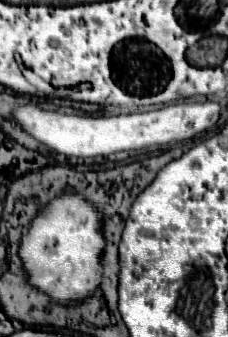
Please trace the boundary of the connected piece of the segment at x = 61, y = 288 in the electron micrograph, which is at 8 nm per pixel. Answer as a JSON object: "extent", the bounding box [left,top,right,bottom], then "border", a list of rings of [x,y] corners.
{"extent":[20,194,104,304],"border":[[[62,194],[34,218],[22,240],[20,256],[30,274],[30,284],[60,304],[76,304],[90,296],[98,284],[104,236],[100,232],[100,208],[76,194]]]}

